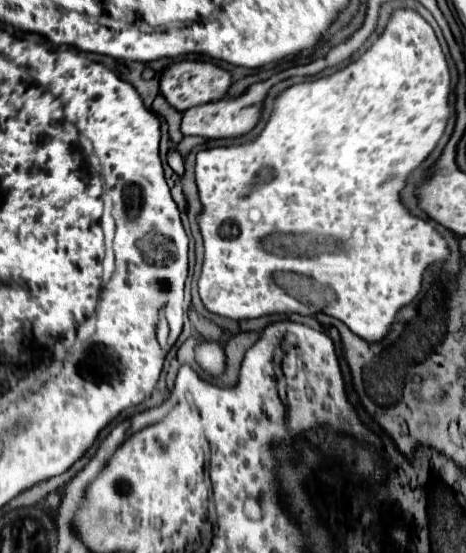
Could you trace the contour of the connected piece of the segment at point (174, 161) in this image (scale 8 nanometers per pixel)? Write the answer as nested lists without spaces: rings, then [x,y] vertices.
[[[171,148],[167,154],[167,163],[180,177],[184,174],[184,160],[175,148]]]

